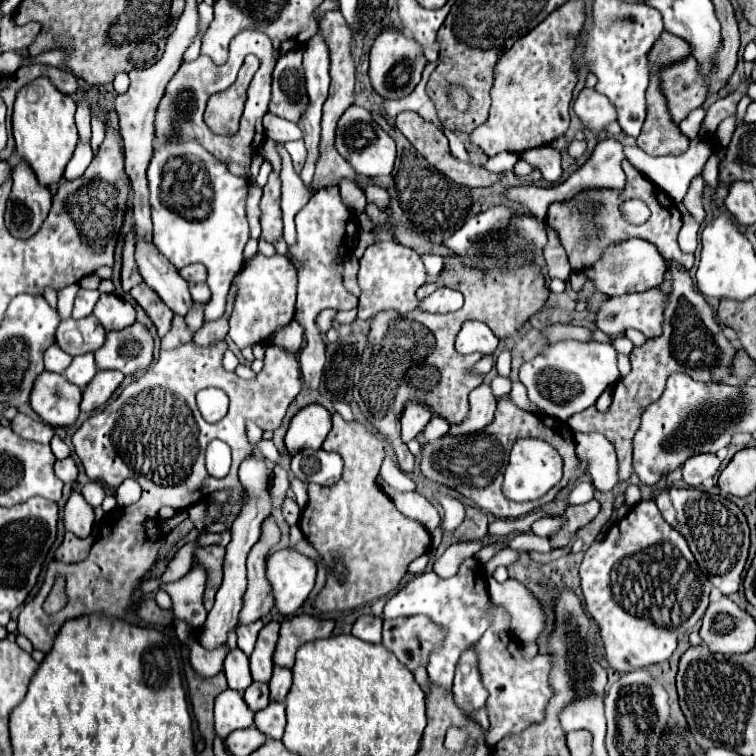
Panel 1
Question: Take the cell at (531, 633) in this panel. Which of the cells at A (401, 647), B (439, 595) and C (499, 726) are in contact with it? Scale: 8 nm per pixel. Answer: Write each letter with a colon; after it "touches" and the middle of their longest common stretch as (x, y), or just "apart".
A: apart
B: touches (487, 590)
C: touches (510, 618)

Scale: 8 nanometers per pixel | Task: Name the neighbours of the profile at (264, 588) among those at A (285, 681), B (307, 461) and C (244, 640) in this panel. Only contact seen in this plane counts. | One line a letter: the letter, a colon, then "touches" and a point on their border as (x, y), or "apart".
A: apart
B: apart
C: touches (249, 623)

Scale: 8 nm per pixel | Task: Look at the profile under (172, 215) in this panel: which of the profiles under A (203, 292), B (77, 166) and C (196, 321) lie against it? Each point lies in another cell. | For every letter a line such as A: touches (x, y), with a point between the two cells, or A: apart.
A: touches (210, 292)
B: apart
C: touches (203, 311)

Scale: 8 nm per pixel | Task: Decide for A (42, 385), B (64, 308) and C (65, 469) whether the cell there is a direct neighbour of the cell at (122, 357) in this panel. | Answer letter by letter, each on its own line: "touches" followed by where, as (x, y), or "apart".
A: apart
B: apart
C: apart

